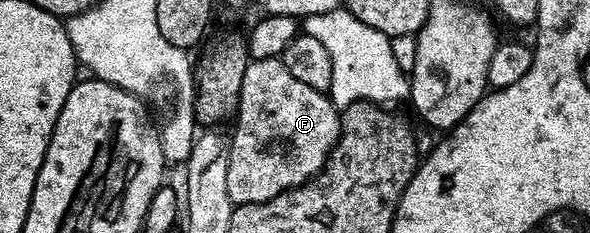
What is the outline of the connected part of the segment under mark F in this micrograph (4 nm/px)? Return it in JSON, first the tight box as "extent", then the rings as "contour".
{"extent":[229,57,340,206],"contour":[[[282,57],[269,60],[248,61],[241,84],[239,109],[234,115],[235,134],[230,135],[229,152],[229,196],[236,206],[268,202],[277,195],[291,190],[294,186],[304,186],[322,170],[331,155],[331,149],[339,139],[340,111],[322,90],[301,84],[289,68],[285,68]]]}

